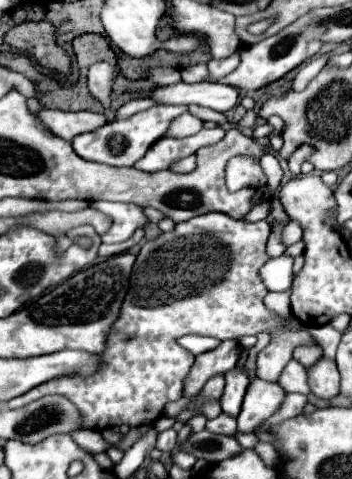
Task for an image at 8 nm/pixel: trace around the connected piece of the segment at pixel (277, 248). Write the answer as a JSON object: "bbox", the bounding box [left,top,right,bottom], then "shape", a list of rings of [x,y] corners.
{"bbox":[266,223,286,257],"shape":[[[274,223],[272,225],[272,233],[270,233],[270,239],[268,239],[268,247],[266,247],[266,253],[268,257],[280,257],[286,247],[280,243],[280,231],[282,231],[282,223]]]}

